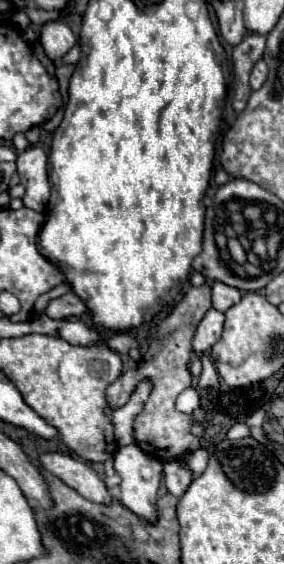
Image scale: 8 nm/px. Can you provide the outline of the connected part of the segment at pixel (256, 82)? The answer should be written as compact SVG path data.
M259 60L251 72L251 90L259 90L259 86L263 86L265 78L267 78L267 64L263 60Z

